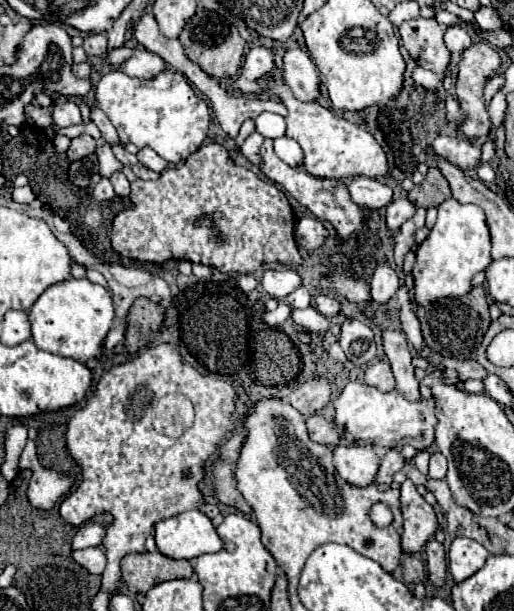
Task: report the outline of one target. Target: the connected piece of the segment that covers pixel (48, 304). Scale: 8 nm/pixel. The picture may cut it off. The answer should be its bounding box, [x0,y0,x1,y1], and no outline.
[29,278,115,362]

